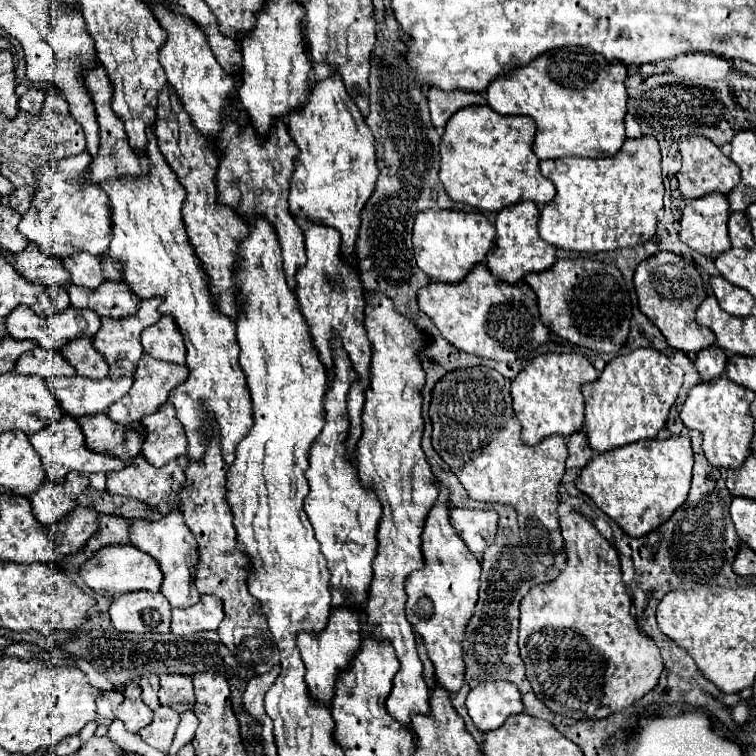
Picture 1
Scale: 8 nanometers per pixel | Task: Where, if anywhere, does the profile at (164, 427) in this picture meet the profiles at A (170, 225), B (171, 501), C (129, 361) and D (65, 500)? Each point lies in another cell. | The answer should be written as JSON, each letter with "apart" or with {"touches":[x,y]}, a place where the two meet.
{"A":{"touches":[180,424]},"B":{"touches":[164,464]},"C":"apart","D":"apart"}

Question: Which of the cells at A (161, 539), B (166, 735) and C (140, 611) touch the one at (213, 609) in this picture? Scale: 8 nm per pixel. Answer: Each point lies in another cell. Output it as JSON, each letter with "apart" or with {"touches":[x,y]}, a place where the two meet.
{"A":{"touches":[187,605]},"B":"apart","C":{"touches":[170,618]}}

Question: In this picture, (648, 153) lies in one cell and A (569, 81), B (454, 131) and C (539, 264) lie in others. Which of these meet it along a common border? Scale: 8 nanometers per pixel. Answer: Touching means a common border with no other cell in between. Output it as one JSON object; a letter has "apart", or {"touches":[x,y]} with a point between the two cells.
{"A":{"touches":[586,156]},"B":{"touches":[550,181]},"C":{"touches":[540,234]}}

